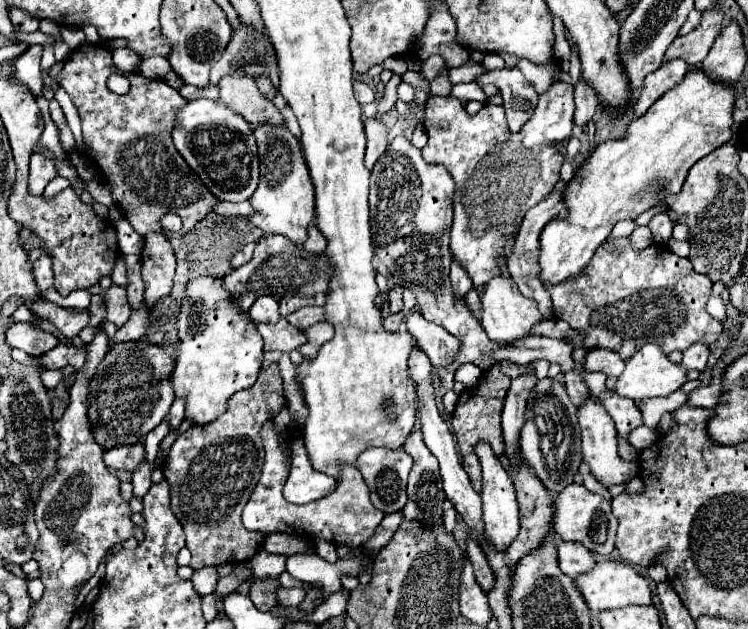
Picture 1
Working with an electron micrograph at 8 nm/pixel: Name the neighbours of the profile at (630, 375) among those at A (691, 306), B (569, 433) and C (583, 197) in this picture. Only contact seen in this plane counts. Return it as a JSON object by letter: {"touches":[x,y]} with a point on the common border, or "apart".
{"A":{"touches":[646,344]},"B":"apart","C":"apart"}

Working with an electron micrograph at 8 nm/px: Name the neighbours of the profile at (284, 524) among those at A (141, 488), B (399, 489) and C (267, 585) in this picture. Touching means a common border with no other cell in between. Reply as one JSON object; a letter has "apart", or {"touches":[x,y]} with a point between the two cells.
{"A":"apart","B":{"touches":[368,491]},"C":"apart"}

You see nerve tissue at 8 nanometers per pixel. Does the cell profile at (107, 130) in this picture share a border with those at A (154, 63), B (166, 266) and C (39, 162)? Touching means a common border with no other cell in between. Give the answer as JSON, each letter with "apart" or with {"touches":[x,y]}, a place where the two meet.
{"A":{"touches":[146,77]},"B":{"touches":[153,232]},"C":"apart"}

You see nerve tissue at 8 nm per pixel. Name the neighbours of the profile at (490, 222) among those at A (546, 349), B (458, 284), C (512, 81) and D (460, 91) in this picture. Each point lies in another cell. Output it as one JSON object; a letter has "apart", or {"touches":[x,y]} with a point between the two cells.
{"A":{"touches":[452,198]},"B":{"touches":[464,271]},"C":{"touches":[525,123]},"D":{"touches":[457,98]}}

